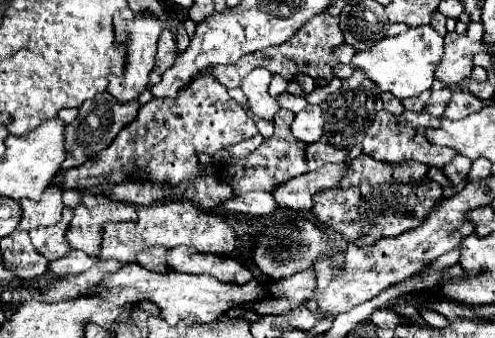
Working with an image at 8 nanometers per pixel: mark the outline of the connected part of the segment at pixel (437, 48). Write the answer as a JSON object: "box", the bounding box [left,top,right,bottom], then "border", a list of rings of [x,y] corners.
{"box":[353,25,443,99],"border":[[[429,25],[409,29],[407,33],[381,39],[367,51],[361,51],[353,59],[353,67],[363,69],[369,79],[373,79],[381,91],[393,93],[397,99],[407,99],[431,89],[435,79],[435,69],[443,59],[443,37]]]}

